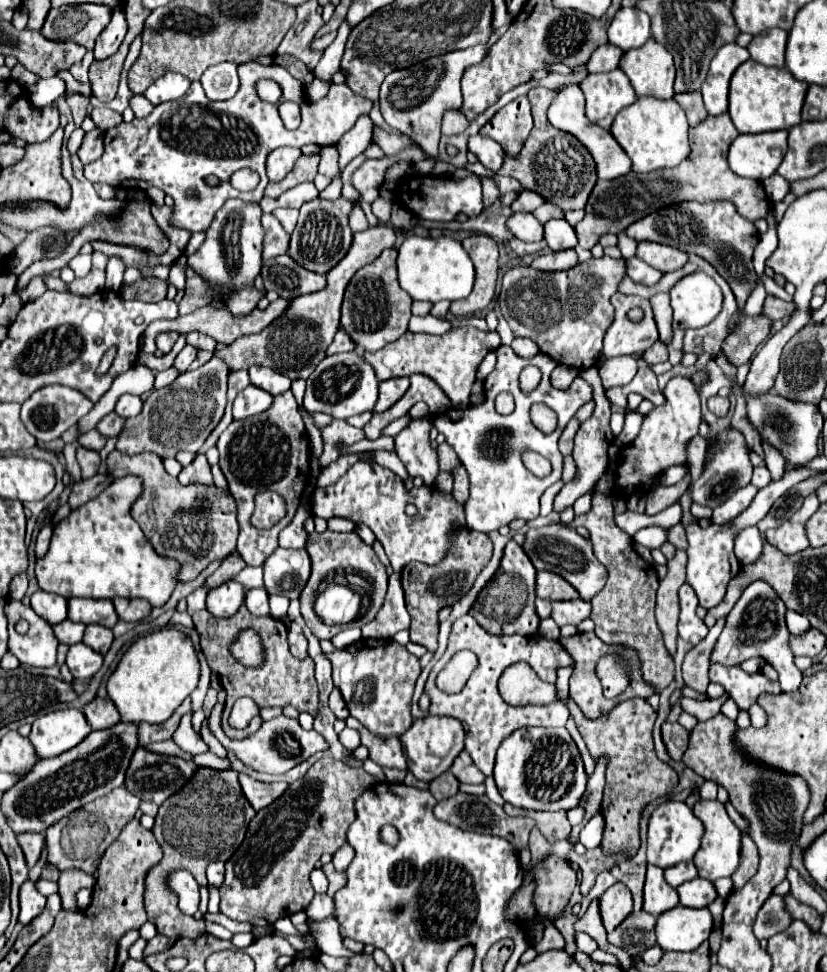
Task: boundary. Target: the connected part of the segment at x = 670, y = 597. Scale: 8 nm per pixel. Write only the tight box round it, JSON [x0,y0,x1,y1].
[656,550,686,654]

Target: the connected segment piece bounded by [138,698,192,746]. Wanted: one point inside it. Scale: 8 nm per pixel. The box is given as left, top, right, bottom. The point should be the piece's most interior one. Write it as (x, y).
(147, 733)

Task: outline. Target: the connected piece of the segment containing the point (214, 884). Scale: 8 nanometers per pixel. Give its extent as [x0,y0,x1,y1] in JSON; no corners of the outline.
[206,862,224,888]

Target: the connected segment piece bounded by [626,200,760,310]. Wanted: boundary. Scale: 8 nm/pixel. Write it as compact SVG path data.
M728 200L704 204L700 202L672 204L670 208L660 208L658 212L630 224L626 228L626 234L636 242L650 240L658 244L668 244L672 248L684 250L686 254L698 254L700 258L710 262L718 270L718 274L730 284L738 302L738 310L744 308L748 296L758 286L758 276L752 266L752 252L754 246L758 244L760 234L750 220L738 216L734 204L730 204Z

